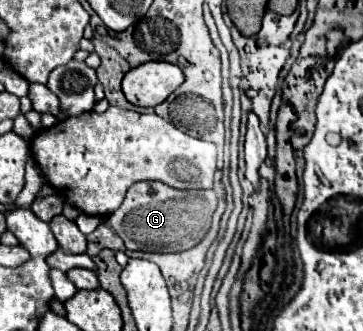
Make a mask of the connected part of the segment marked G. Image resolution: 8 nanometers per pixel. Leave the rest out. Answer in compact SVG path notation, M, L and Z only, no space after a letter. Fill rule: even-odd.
M136 182L130 186L122 206L110 214L108 222L124 240L126 250L180 252L196 246L210 228L216 210L214 190L174 190L160 182Z

